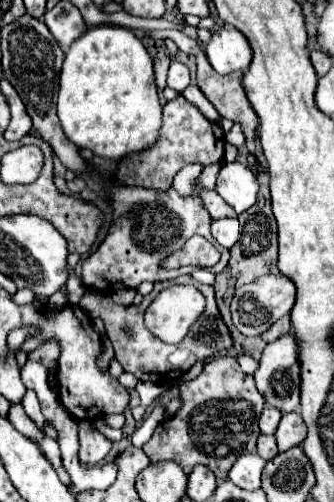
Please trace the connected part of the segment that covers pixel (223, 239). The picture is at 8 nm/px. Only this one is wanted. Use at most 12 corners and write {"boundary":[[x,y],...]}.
{"boundary":[[237,219],[211,223],[217,243],[231,249],[239,241]]}

